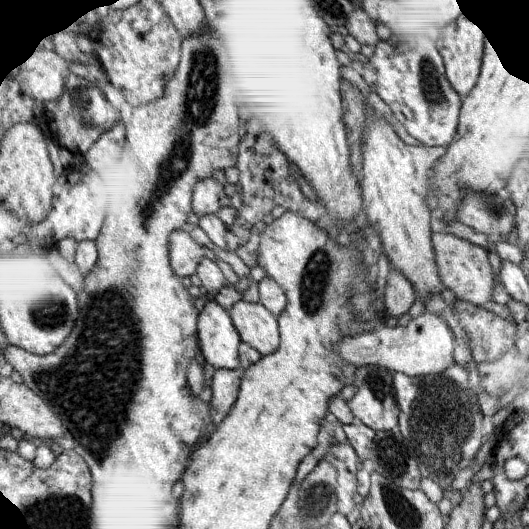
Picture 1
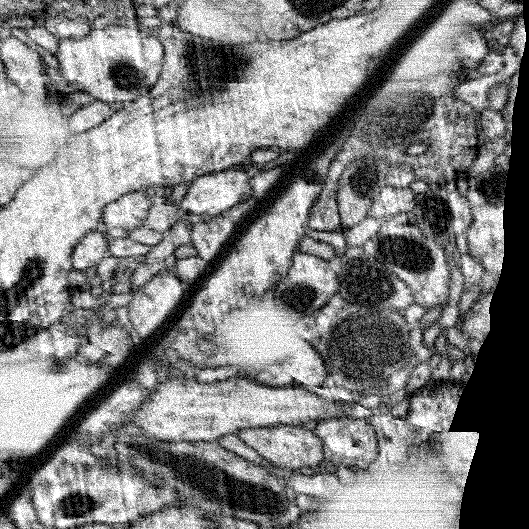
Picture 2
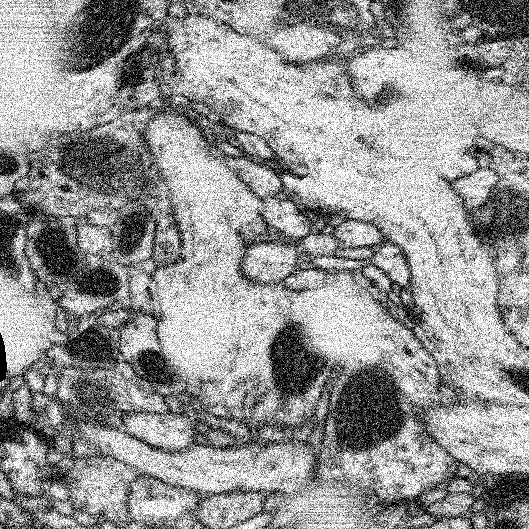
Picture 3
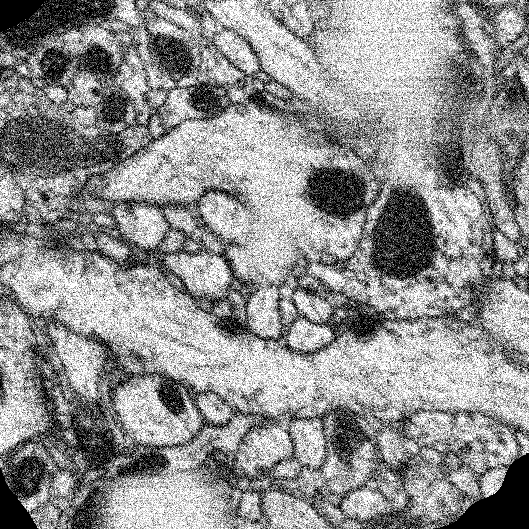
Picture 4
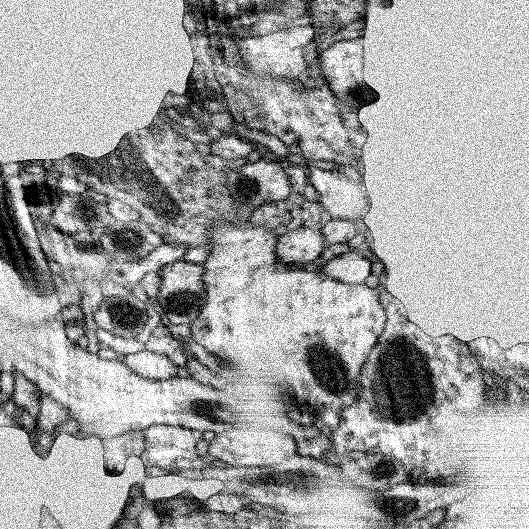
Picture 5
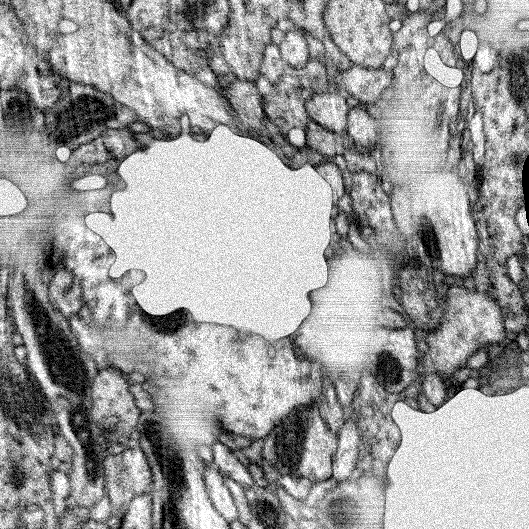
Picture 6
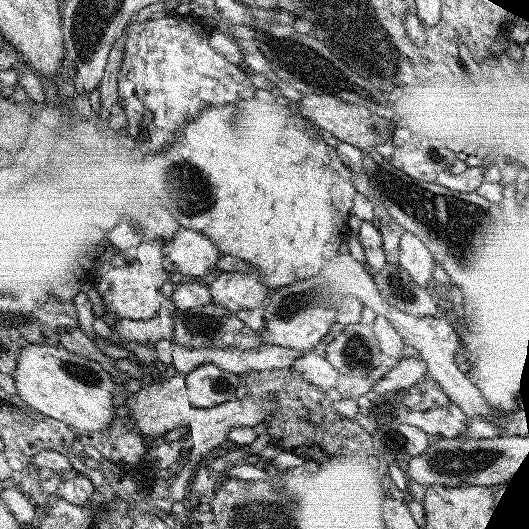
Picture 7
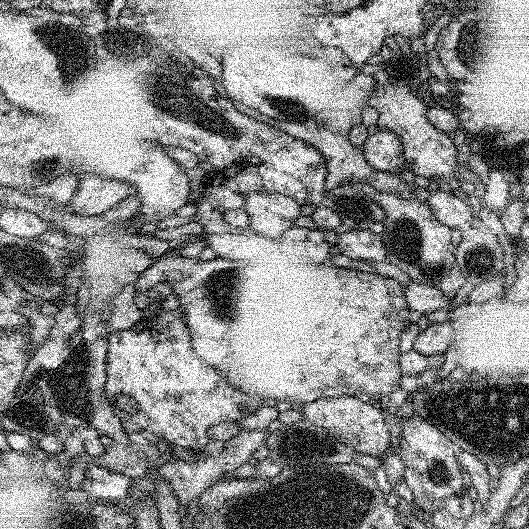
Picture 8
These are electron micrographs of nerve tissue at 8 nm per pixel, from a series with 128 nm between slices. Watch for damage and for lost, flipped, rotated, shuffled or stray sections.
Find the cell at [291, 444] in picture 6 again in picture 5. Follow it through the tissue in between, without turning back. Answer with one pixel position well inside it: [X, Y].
[179, 294]

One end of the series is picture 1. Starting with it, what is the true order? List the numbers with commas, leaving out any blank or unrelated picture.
1, 2, 3, 4, 5, 6, 7, 8

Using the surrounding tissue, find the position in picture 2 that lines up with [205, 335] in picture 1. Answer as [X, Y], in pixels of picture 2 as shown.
[209, 181]

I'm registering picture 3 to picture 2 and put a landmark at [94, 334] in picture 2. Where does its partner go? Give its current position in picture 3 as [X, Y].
[392, 350]

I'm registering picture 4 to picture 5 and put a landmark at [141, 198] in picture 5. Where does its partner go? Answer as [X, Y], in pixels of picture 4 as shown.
[89, 140]

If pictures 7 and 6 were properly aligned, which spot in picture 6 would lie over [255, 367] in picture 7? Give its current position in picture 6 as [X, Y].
[370, 404]

